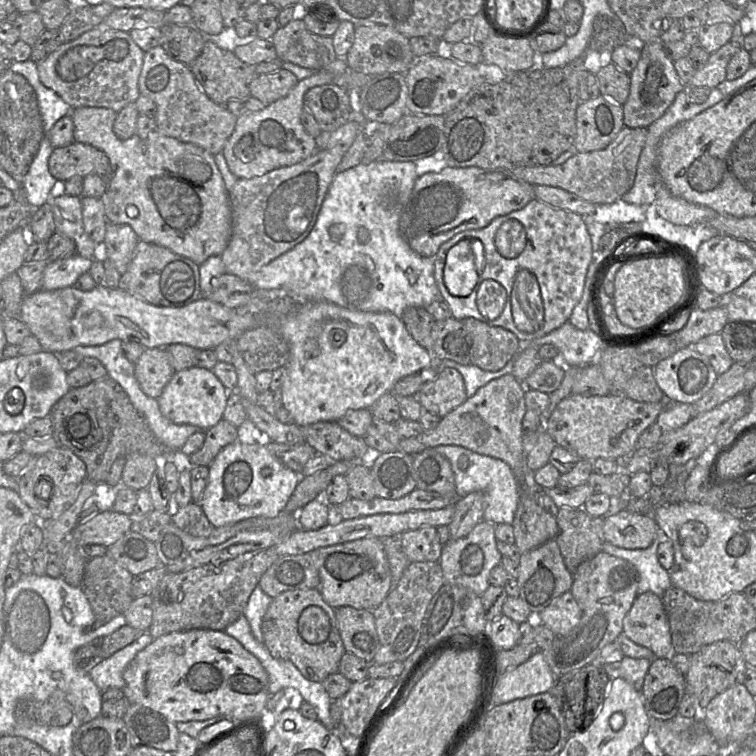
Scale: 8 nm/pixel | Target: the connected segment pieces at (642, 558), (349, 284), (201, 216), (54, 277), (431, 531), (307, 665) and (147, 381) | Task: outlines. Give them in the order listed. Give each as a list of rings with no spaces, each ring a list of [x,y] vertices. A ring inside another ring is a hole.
[[[658,529],[658,536],[646,549],[625,549],[604,542],[602,552],[626,560],[635,567],[639,575],[638,594],[652,592],[662,598],[671,582],[669,572],[658,562],[657,547],[668,540],[663,531]]]
[[[399,161],[360,163],[355,167],[337,173],[328,189],[316,223],[309,235],[295,247],[262,267],[252,276],[250,284],[258,290],[266,290],[265,292],[286,292],[286,294],[291,294],[300,300],[326,301],[352,311],[389,312],[400,319],[404,311],[409,307],[425,308],[432,302],[444,300],[434,279],[433,258],[423,257],[415,253],[399,234],[400,217],[409,202],[417,178],[418,175],[414,162]]]
[[[78,107],[71,111],[74,124],[74,140],[79,143],[89,144],[103,151],[109,159],[109,169],[106,174],[102,176],[105,180],[105,190],[100,198],[104,206],[107,222],[130,226],[140,240],[165,247],[176,254],[190,259],[198,265],[202,264],[209,257],[221,256],[231,237],[232,212],[229,191],[216,166],[214,155],[195,144],[179,141],[175,138],[165,136],[158,131],[152,131],[147,136],[134,135],[128,139],[119,139],[113,131],[116,116],[116,111],[103,107]]]
[[[73,255],[64,260],[49,261],[44,269],[40,290],[58,290],[72,287],[84,273],[89,273],[93,260]]]
[[[423,526],[406,531],[400,535],[400,540],[410,562],[439,561],[443,545],[435,527]]]
[[[318,589],[285,591],[275,598],[262,619],[263,645],[275,657],[295,665],[301,674],[312,681],[322,682],[330,674],[338,672],[343,654],[346,652],[336,621],[335,608],[322,597]]]
[[[165,348],[145,349],[135,365],[135,378],[142,391],[157,399],[172,378],[175,370],[171,367]]]

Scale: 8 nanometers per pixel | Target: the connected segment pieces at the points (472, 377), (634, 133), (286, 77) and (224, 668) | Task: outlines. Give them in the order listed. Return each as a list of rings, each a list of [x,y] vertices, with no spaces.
[[[433,359],[431,367],[435,367],[438,373],[444,368],[456,369],[463,376],[467,397],[471,397],[491,380],[507,374],[512,375],[514,360],[509,361],[501,370],[496,372],[485,371],[472,365],[462,365],[451,360]]]
[[[624,126],[616,138],[602,150],[578,152],[560,165],[524,167],[506,172],[533,186],[558,187],[595,205],[610,204],[622,198],[633,186],[646,137],[646,127],[629,128]]]
[[[285,69],[257,74],[251,84],[250,95],[268,105],[286,96],[297,82],[297,77]]]
[[[192,629],[187,631],[173,632],[154,639],[147,647],[137,653],[135,658],[128,664],[123,672],[126,686],[122,689],[130,703],[140,704],[159,712],[173,723],[188,721],[204,721],[211,718],[223,716],[227,720],[237,723],[253,723],[263,727],[262,712],[266,708],[269,698],[269,676],[259,659],[249,652],[237,639],[228,635],[225,631],[210,629]]]

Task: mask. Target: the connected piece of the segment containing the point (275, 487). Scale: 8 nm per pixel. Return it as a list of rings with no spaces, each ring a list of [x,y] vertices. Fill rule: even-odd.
[[[239,440],[225,446],[208,466],[208,483],[201,498],[201,507],[209,522],[214,527],[221,527],[251,517],[275,517],[286,511],[287,503],[296,486],[300,482],[300,474],[286,467],[266,445],[248,445]],[[264,468],[269,468],[271,473],[265,477],[262,474]]]

